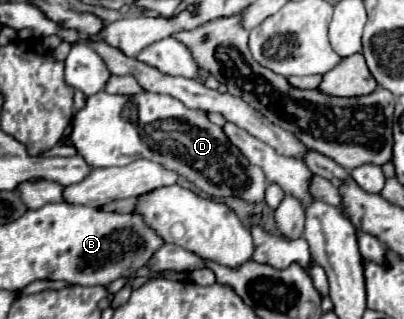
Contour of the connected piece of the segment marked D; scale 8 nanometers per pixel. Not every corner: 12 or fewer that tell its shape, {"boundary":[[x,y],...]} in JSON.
{"boundary":[[98,91],[74,111],[92,169],[146,157],[212,197],[264,199],[262,169],[170,95]]}

